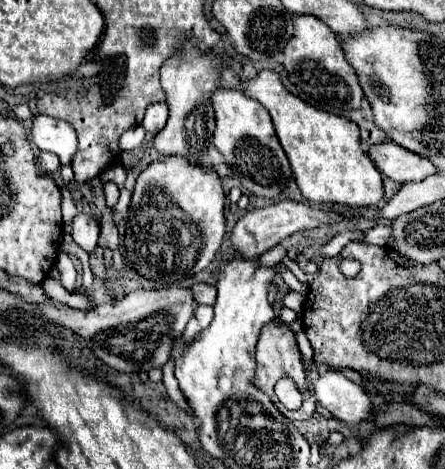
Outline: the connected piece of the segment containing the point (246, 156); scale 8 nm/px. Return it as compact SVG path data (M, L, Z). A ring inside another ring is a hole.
M217 89L211 95L211 103L215 109L215 133L213 133L213 143L217 151L225 157L225 163L229 165L231 173L241 181L241 185L261 197L271 197L277 199L281 191L289 185L293 179L287 155L277 141L275 129L271 115L265 111L265 107L247 97L243 91L237 89Z

